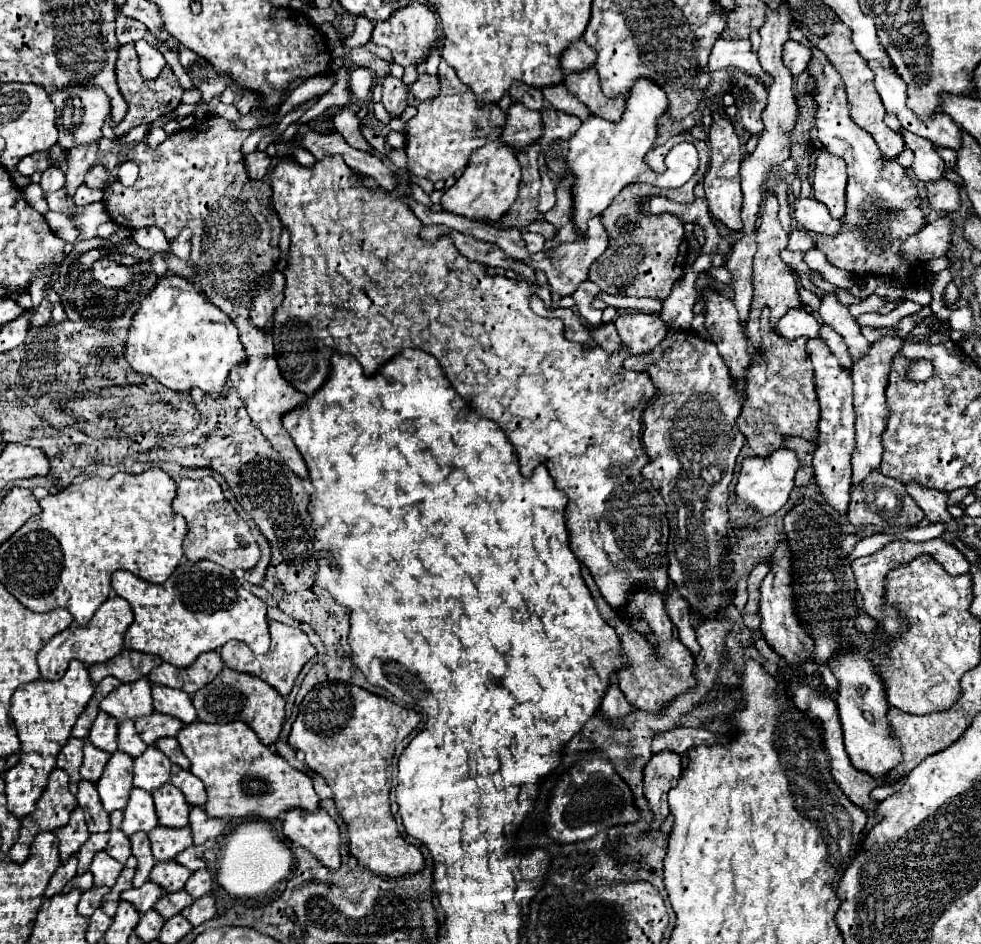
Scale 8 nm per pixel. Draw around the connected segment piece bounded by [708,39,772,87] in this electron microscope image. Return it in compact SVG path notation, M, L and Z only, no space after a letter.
M718 39L712 47L710 59L708 59L708 71L714 69L726 69L726 67L738 67L744 69L748 75L758 77L766 87L772 85L772 77L768 77L756 57L756 53L750 51L750 41L724 41Z

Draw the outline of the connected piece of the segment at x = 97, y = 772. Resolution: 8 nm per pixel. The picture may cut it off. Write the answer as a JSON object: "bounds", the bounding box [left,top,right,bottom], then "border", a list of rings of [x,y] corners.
{"bounds":[80,739,110,781],"border":[[[84,739],[84,761],[82,761],[82,767],[80,767],[82,779],[98,781],[108,759],[110,759],[110,753],[96,749],[88,739]]]}

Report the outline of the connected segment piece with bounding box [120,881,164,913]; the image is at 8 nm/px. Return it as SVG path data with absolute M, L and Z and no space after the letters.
M146 881L142 887L132 887L124 893L120 893L120 899L124 901L130 901L138 913L146 913L148 909L154 907L154 903L164 895L164 889L160 889L160 885L152 883L152 881Z

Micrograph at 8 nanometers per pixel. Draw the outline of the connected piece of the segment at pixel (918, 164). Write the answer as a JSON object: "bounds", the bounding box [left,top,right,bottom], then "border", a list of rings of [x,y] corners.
{"bounds":[902,129,946,185],"border":[[[902,129],[902,137],[904,137],[904,143],[914,151],[912,173],[916,175],[916,179],[922,181],[924,185],[930,181],[940,181],[946,165],[938,157],[938,153],[932,149],[932,143],[928,139],[916,137],[904,129]]]}

